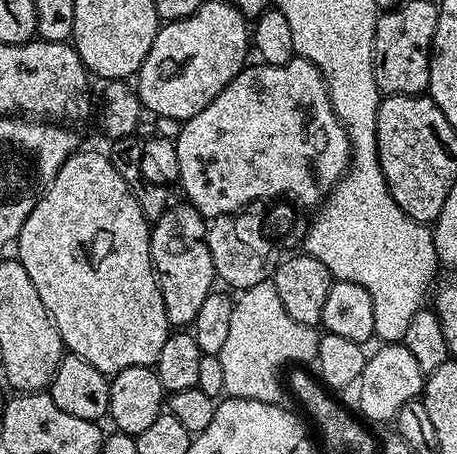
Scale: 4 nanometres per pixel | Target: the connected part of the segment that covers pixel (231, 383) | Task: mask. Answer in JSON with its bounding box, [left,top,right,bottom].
[219,279,321,404]

